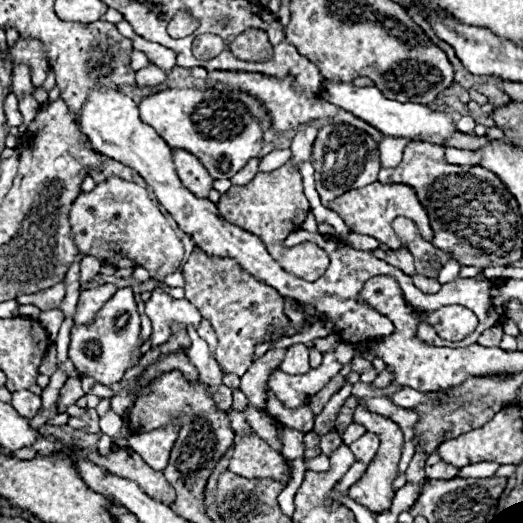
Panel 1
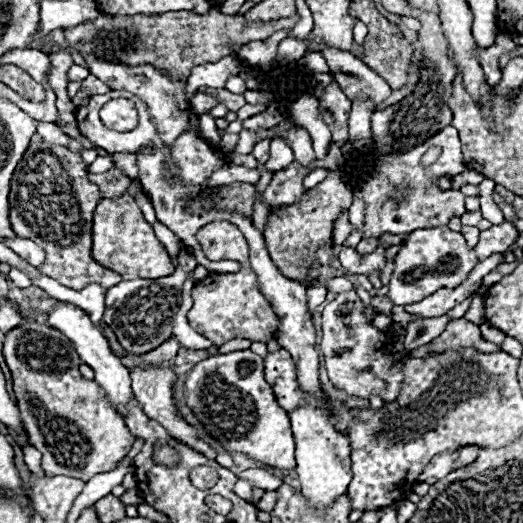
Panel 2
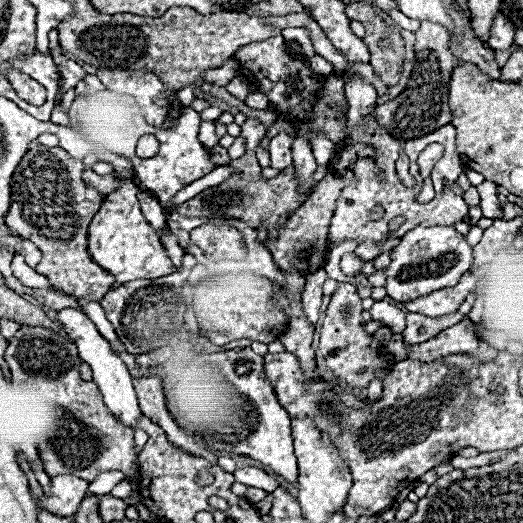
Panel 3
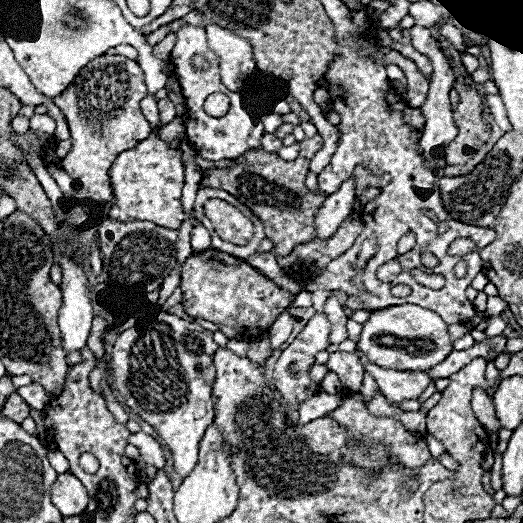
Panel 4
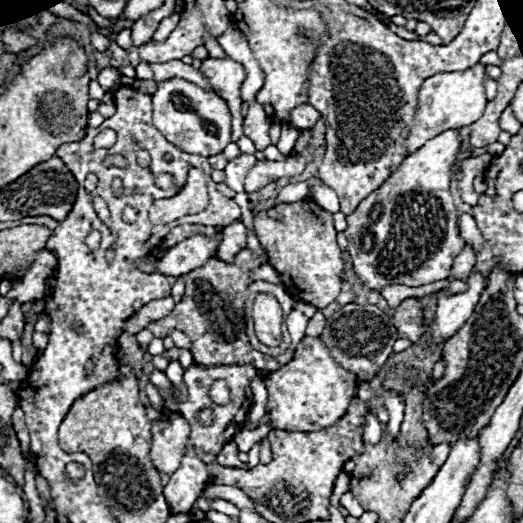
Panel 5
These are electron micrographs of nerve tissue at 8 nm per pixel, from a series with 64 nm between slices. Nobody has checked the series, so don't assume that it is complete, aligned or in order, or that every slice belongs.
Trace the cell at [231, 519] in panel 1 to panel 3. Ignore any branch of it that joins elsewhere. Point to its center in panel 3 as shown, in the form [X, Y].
[388, 57]

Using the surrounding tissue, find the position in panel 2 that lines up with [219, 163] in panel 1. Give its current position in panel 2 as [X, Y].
[251, 368]

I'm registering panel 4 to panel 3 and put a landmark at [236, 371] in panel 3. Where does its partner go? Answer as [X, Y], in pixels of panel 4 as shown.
[187, 346]

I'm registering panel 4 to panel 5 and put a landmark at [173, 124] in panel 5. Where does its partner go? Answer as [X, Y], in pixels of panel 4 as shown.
[415, 320]

